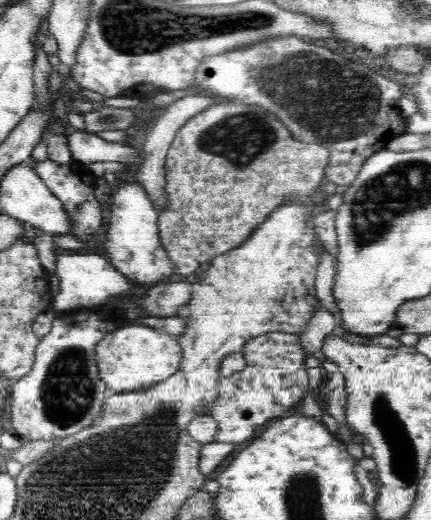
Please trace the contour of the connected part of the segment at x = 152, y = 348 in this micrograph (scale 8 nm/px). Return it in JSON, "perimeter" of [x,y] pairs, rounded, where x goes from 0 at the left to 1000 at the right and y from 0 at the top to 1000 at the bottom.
{"perimeter":[[[320,621],[290,623],[271,629],[267,637],[253,640],[230,662],[220,663],[220,690],[230,723],[251,744],[251,760],[285,754],[318,754],[336,750],[353,740],[397,725],[401,717],[418,713],[422,675],[415,662],[415,646],[401,648],[371,633],[341,629],[336,623]]]}

